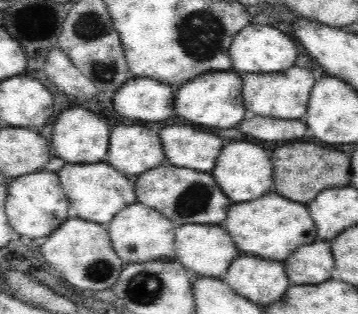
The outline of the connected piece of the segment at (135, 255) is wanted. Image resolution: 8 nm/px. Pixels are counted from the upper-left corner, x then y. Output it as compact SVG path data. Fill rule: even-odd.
M136 201L118 211L107 226L113 251L124 264L176 260L174 253L176 228L173 227L171 220L163 217L157 210L149 209Z

